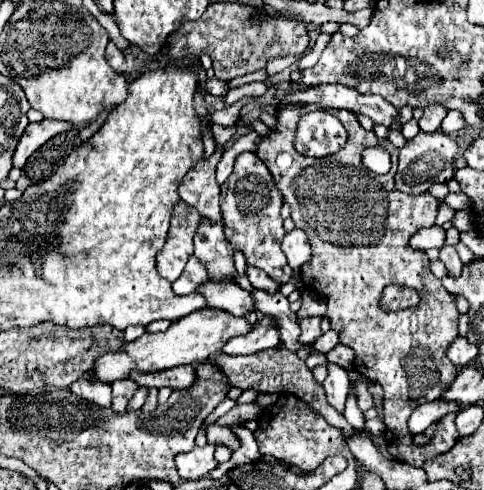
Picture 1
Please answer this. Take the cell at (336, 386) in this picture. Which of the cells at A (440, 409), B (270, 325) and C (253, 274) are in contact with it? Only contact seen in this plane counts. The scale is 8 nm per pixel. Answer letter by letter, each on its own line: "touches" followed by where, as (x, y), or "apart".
A: apart
B: apart
C: apart

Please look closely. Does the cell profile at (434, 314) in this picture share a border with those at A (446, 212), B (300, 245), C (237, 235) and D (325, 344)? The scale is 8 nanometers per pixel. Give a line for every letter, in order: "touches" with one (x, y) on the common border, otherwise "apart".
A: touches (437, 213)
B: touches (309, 244)
C: touches (271, 174)
D: touches (337, 334)

